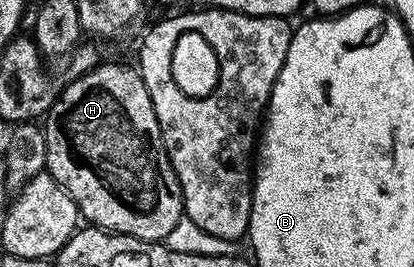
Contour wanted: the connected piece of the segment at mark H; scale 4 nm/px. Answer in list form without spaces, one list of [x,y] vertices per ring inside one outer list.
[[[105,62],[77,75],[73,79],[75,82],[68,83],[63,90],[61,87],[54,103],[46,111],[45,173],[51,174],[56,184],[68,192],[70,199],[78,205],[79,215],[89,225],[109,230],[111,234],[127,234],[145,242],[160,242],[184,217],[180,180],[168,160],[160,120],[156,120],[156,108],[152,108],[152,96],[148,96],[144,80],[133,65],[117,66],[114,62]]]

